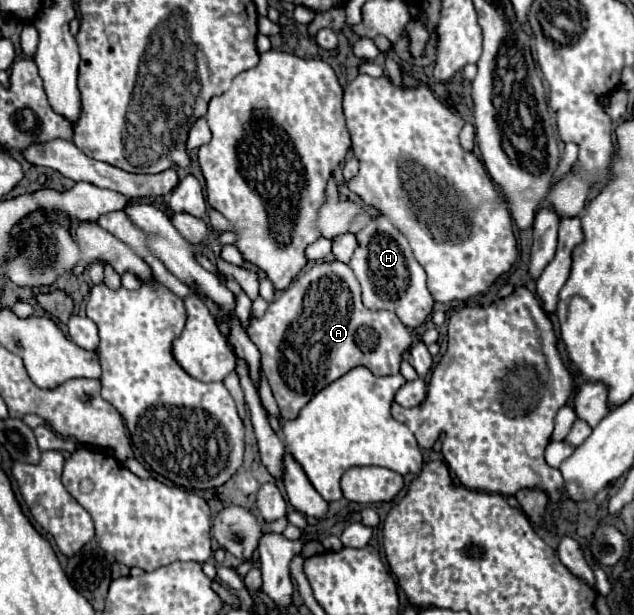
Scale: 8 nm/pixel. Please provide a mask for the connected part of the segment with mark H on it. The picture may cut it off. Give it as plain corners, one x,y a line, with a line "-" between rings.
379,215
357,233
357,243
359,245
349,261
349,267
361,283
365,307
389,309
397,313
397,317
409,329
423,325
435,301
425,285
425,271
413,257
413,251
399,229
385,215

